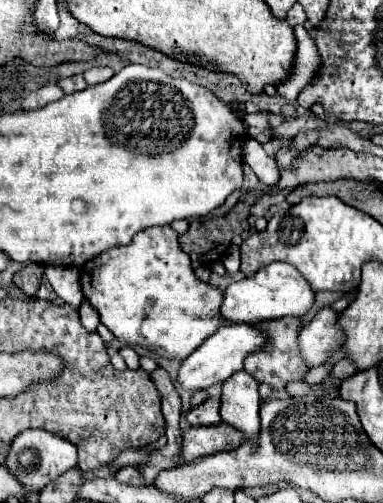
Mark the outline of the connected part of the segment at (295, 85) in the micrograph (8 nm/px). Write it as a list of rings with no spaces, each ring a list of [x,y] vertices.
[[[301,24],[295,26],[295,36],[297,36],[297,54],[295,54],[295,64],[297,66],[295,66],[291,78],[285,84],[277,86],[277,92],[281,96],[285,96],[287,100],[297,100],[299,92],[305,88],[305,84],[311,82],[311,78],[321,68],[321,58],[317,54],[317,44],[313,42],[309,32]]]

